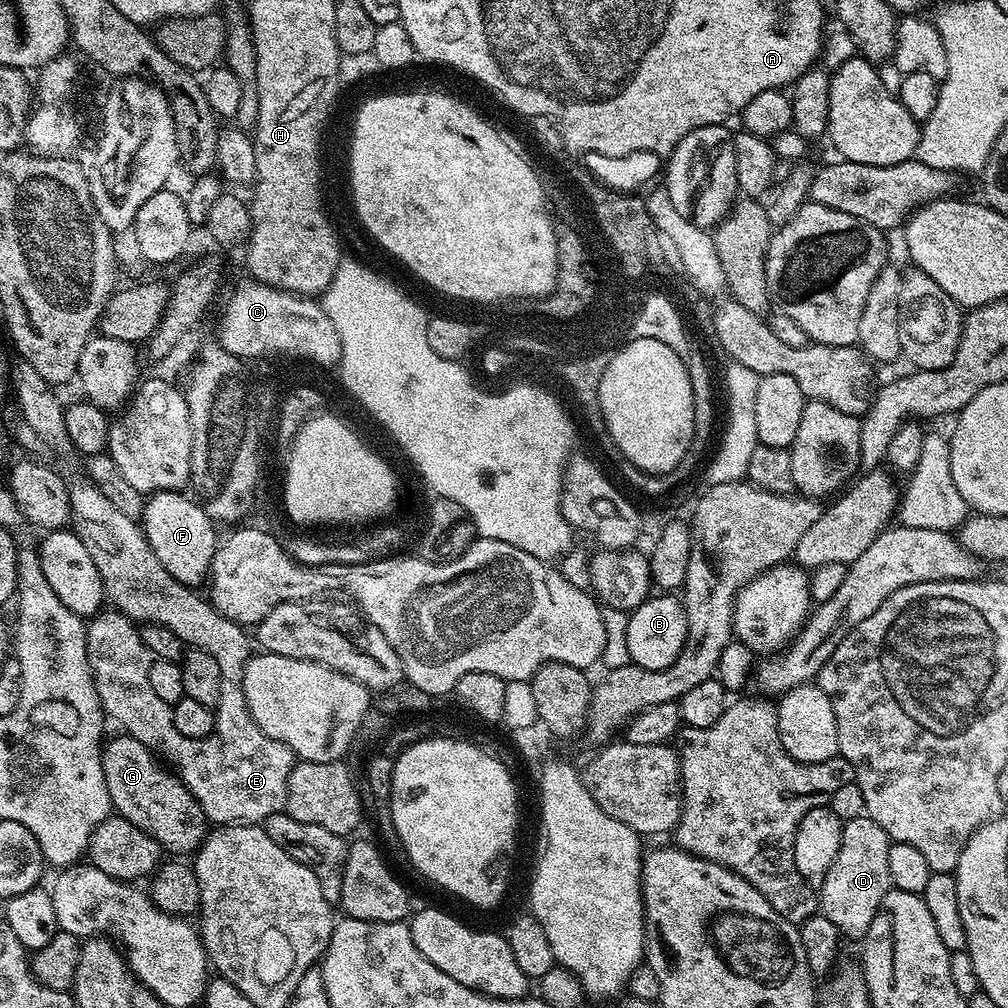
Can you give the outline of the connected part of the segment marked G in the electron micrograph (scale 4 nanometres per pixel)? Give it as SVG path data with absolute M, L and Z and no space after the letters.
M127 734L119 735L114 737L112 741L109 739L103 745L100 754L102 774L106 778L106 790L112 799L113 809L122 818L134 822L134 826L138 826L138 830L142 830L150 838L158 841L165 853L195 853L210 831L210 821L205 818L204 811L201 810L199 802L194 798L194 794L190 794L190 790L181 782L175 771L165 767L142 742L136 741Z

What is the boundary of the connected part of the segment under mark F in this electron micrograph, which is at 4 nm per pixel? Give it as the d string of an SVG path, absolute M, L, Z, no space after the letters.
M154 492L145 500L143 531L162 566L182 584L205 583L218 543L218 535L212 529L214 521L195 499L187 500L180 492Z

